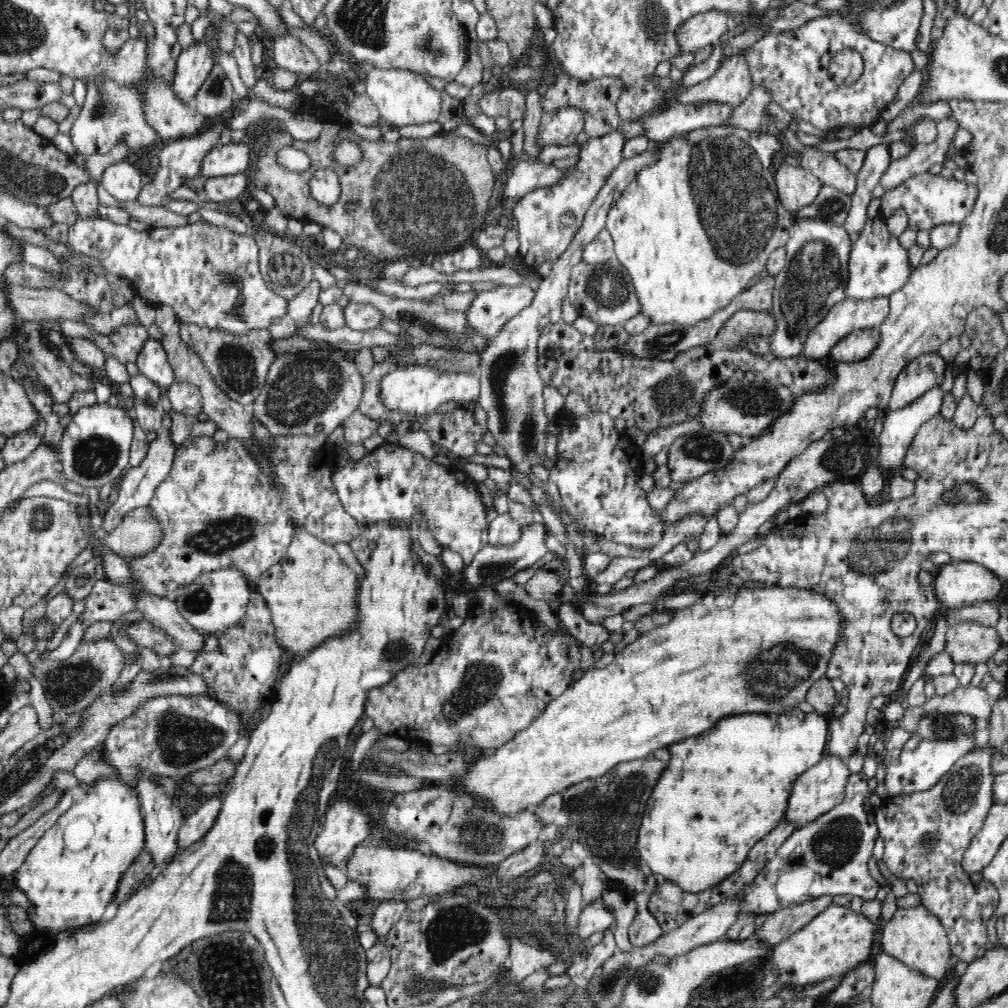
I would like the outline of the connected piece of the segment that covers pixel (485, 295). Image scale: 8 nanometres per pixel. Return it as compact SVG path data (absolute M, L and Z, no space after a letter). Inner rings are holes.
M500 285L491 291L481 291L466 310L468 327L490 339L510 318L528 308L534 296L536 291L530 285Z

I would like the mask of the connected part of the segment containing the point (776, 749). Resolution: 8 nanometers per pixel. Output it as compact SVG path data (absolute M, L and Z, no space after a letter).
M797 707L792 710L787 710L784 714L734 714L722 718L716 726L698 736L685 738L682 742L676 742L668 746L670 750L670 759L666 770L660 774L658 784L654 786L650 798L644 810L643 819L637 832L637 849L638 860L637 865L644 868L648 873L653 873L659 879L663 878L673 882L682 890L687 890L690 893L700 893L702 890L710 890L718 882L722 882L724 878L728 878L732 872L746 862L748 850L760 842L760 838L770 834L772 830L782 822L786 808L788 808L788 798L792 794L792 788L796 779L811 766L822 760L826 755L828 740L828 720L824 714L816 712L806 707Z

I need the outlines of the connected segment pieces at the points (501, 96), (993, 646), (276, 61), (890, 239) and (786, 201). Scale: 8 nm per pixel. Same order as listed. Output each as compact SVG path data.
M512 88L486 91L482 98L477 100L477 103L482 113L495 119L506 116L513 121L526 116L525 96Z
M964 621L952 625L945 634L945 651L955 664L991 662L994 653L1004 644L996 627Z
M289 33L274 39L270 54L270 64L289 70L296 75L307 74L314 77L320 70L321 64L312 50Z
M879 216L868 219L866 226L859 232L859 237L853 242L848 258L848 280L843 287L844 296L848 299L888 297L908 282L910 274L912 266L908 259L908 250L900 245L898 237L888 231L888 226Z
M785 163L774 173L774 182L781 204L792 214L816 200L823 185L810 171Z

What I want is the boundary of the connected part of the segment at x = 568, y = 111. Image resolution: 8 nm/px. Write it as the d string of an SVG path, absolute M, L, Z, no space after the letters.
M566 107L556 112L543 112L536 141L540 150L550 144L570 146L576 143L576 136L583 132L584 117L577 108Z

